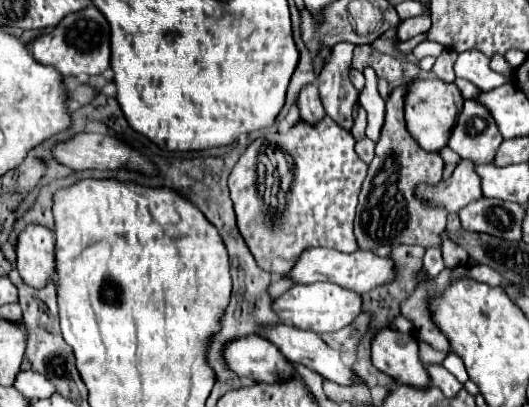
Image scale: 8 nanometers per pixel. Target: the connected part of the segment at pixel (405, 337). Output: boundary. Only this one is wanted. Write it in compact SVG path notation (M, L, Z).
M383 327L371 339L371 361L397 383L427 387L427 371L419 359L419 345L411 333Z

